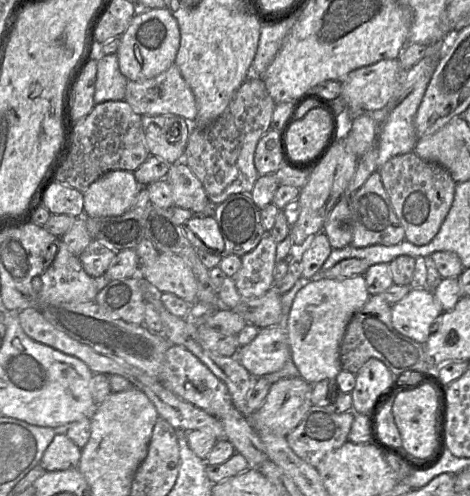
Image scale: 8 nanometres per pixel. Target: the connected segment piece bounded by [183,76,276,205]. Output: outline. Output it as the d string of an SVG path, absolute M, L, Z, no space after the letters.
M250 76L227 109L208 127L192 127L183 161L202 183L210 202L219 205L235 194L250 194L259 175L254 155L261 137L271 129L276 103L261 76Z

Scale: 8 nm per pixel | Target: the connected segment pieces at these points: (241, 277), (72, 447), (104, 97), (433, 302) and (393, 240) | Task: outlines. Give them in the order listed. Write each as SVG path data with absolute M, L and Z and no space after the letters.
M266 234L259 244L241 258L241 267L232 280L242 298L258 298L271 288L276 264L275 240Z
M57 434L45 450L40 464L46 472L76 469L81 450L66 435Z
M98 54L95 104L125 100L128 79L121 73L117 54Z
M412 288L400 301L391 305L393 326L401 334L425 344L430 328L444 312L433 291Z
M378 171L373 172L349 197L353 225L351 246L361 248L378 244L395 245L406 239L404 228L396 216Z

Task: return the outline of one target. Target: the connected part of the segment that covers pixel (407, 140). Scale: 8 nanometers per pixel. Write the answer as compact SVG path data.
M421 80L419 86L390 112L385 123L379 127L377 168L397 155L414 150L417 143L414 120L428 83Z

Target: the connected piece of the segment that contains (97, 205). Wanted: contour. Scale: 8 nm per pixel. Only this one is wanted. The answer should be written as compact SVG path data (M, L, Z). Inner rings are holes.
M109 171L83 193L85 217L120 216L135 203L141 186L131 171Z

